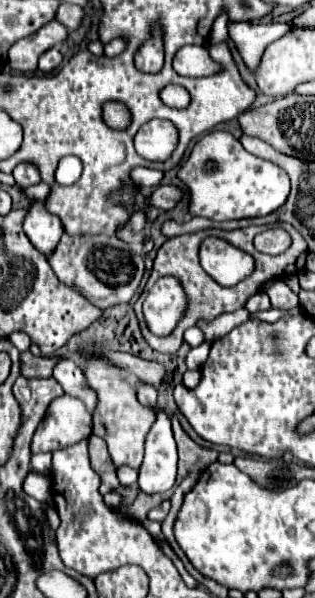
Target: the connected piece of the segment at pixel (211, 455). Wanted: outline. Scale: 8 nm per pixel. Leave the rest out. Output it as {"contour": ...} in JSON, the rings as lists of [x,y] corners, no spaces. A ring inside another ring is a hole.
{"contour":[[[173,416],[173,434],[177,440],[177,450],[179,450],[179,474],[177,482],[181,482],[189,472],[203,472],[211,462],[217,460],[217,450],[213,448],[203,448],[195,444],[181,428],[179,420]]]}

